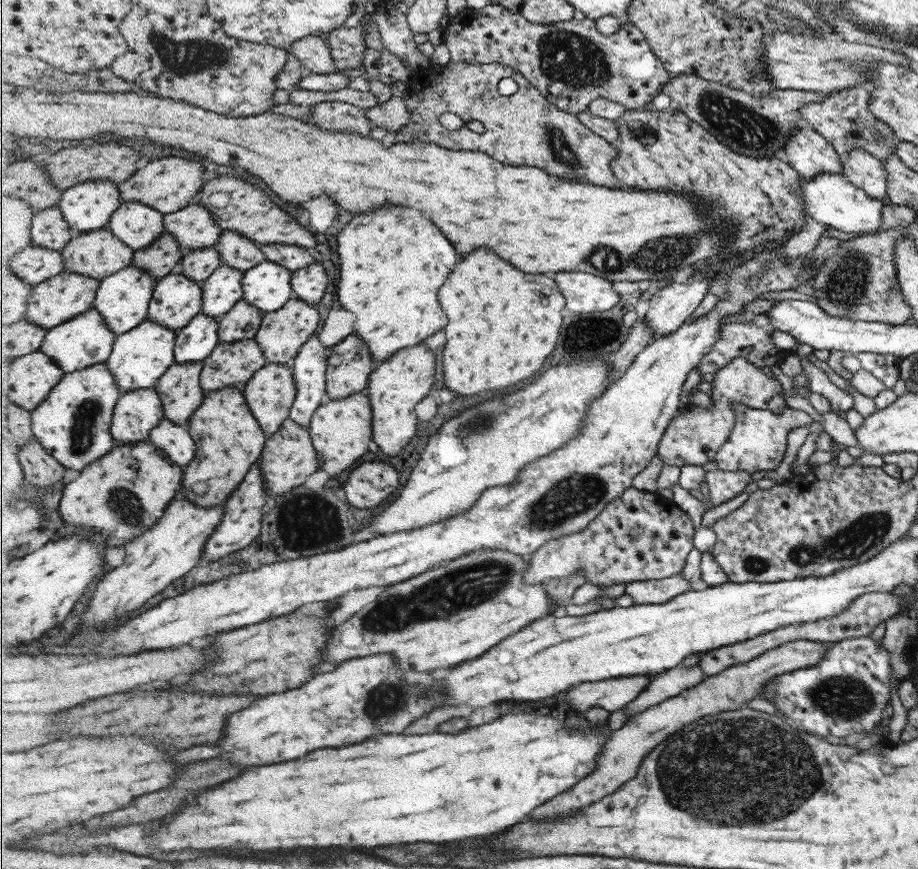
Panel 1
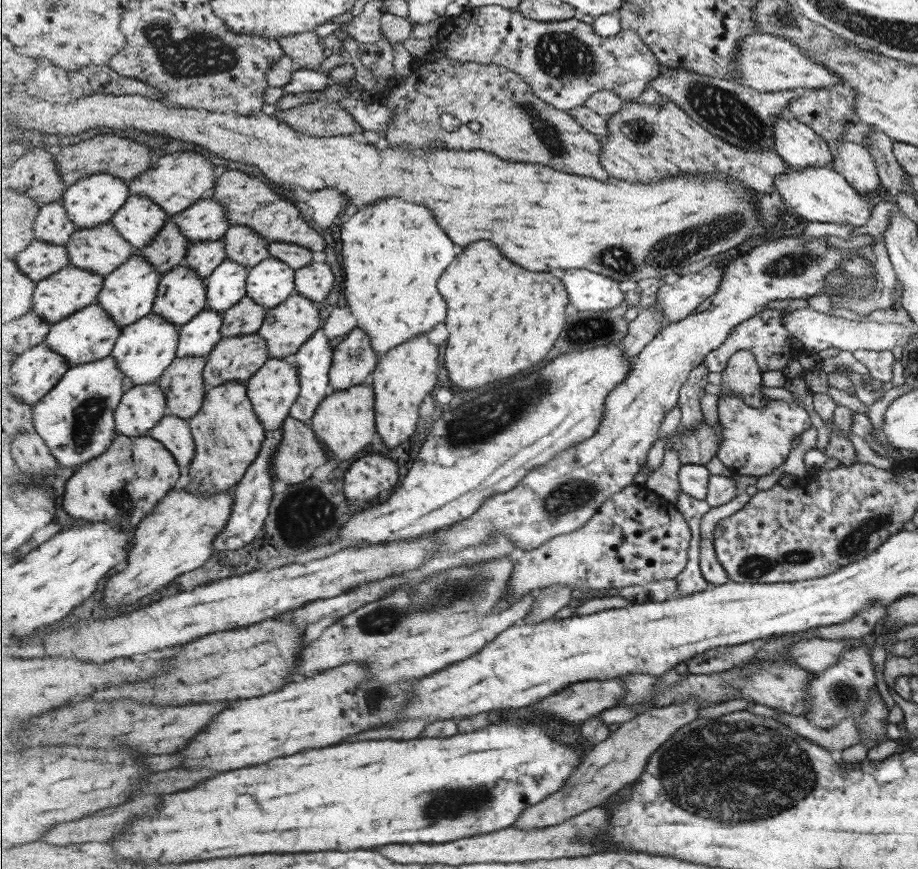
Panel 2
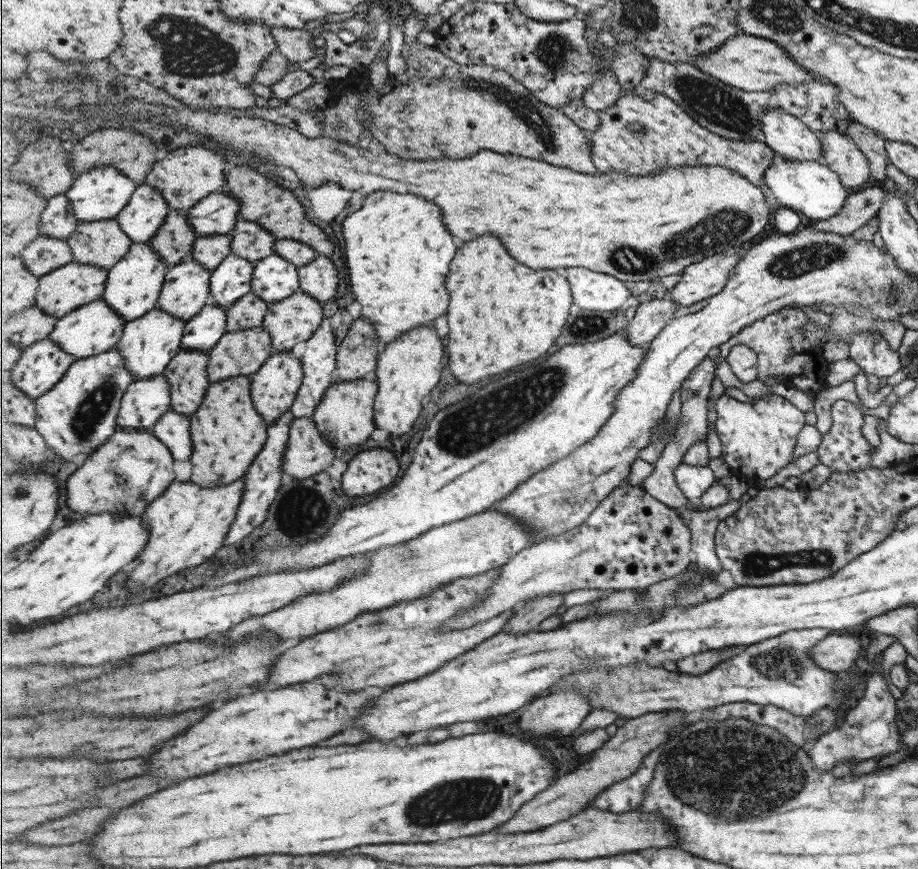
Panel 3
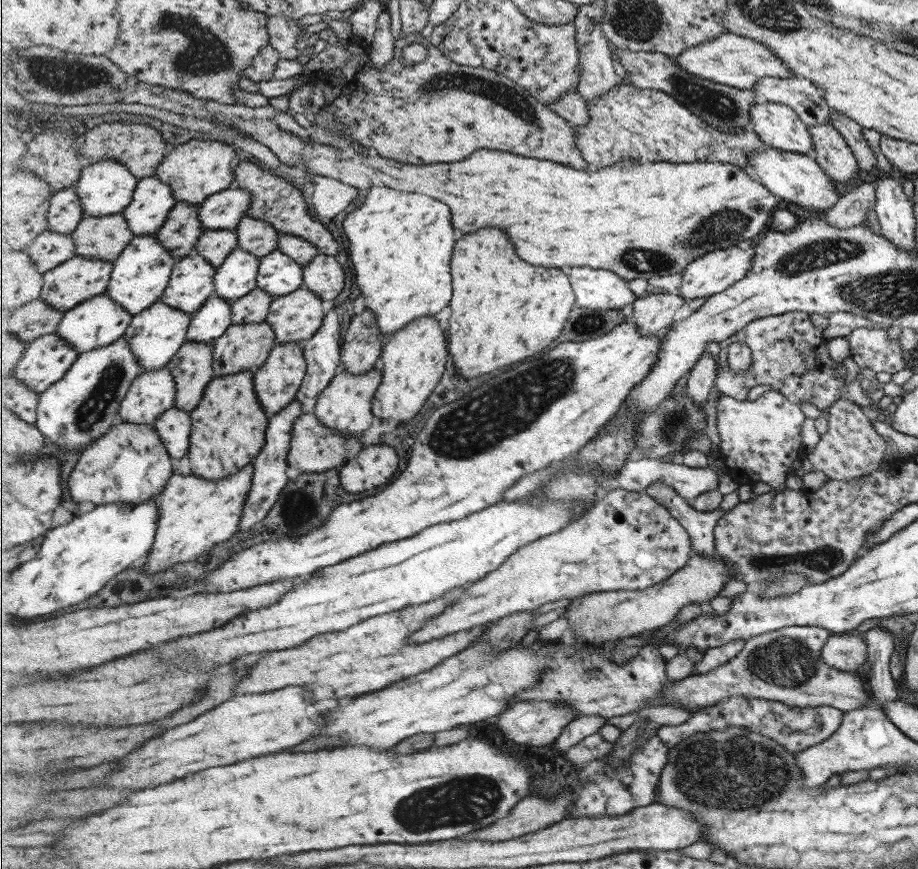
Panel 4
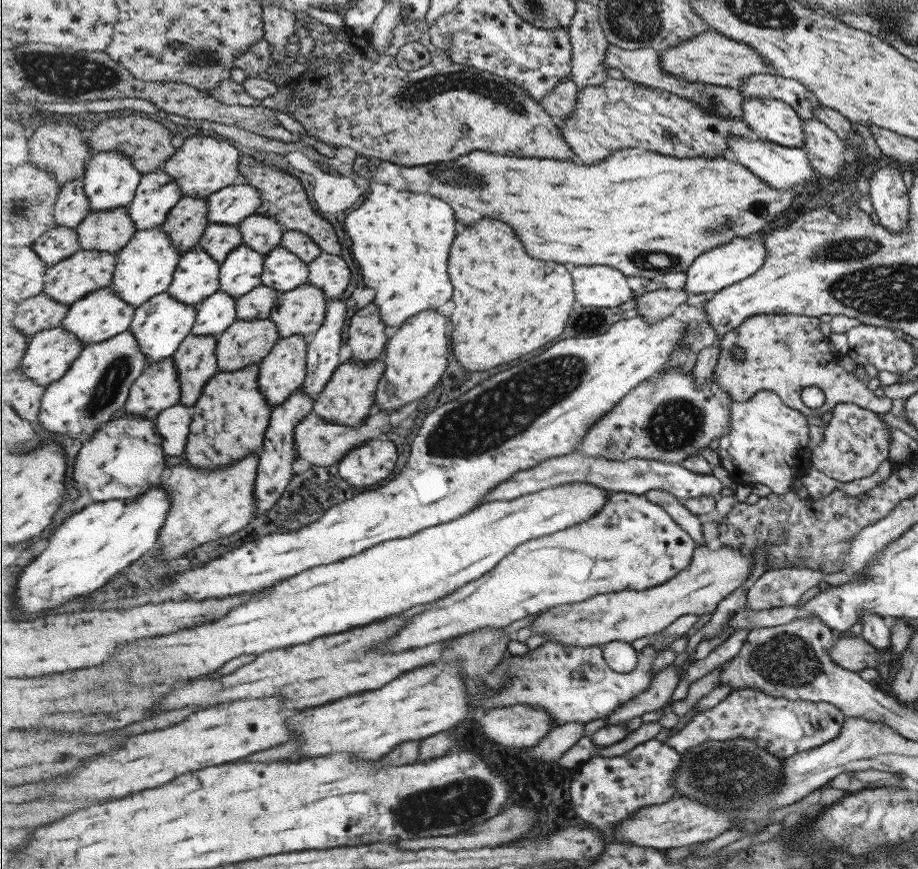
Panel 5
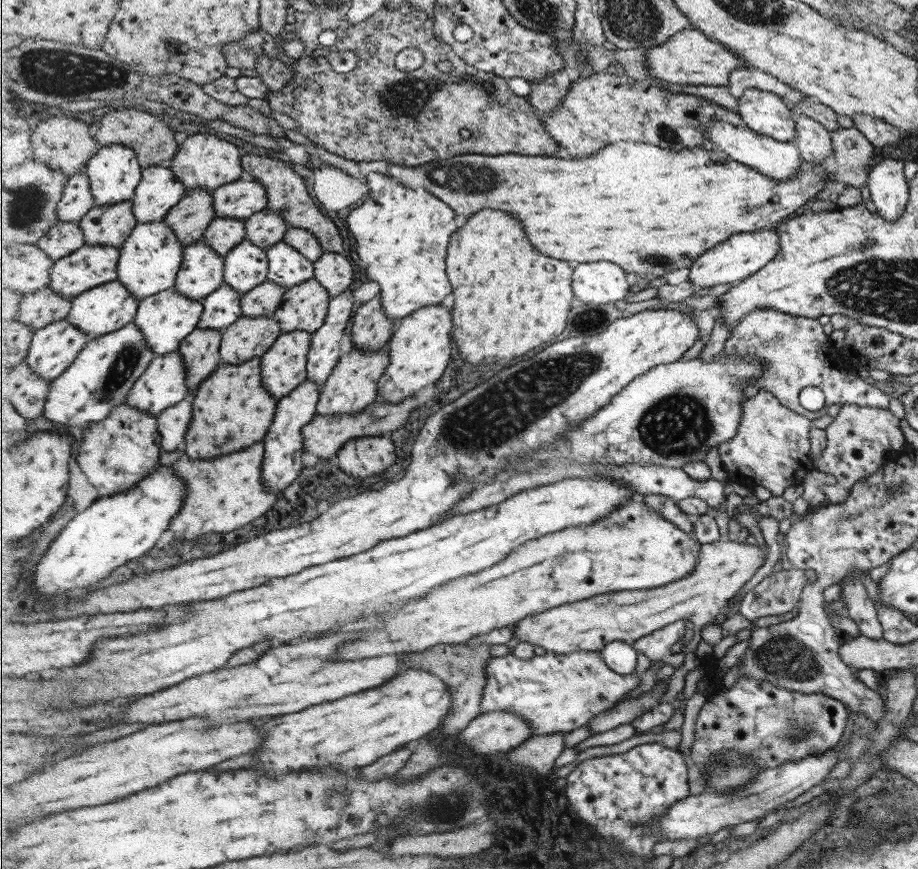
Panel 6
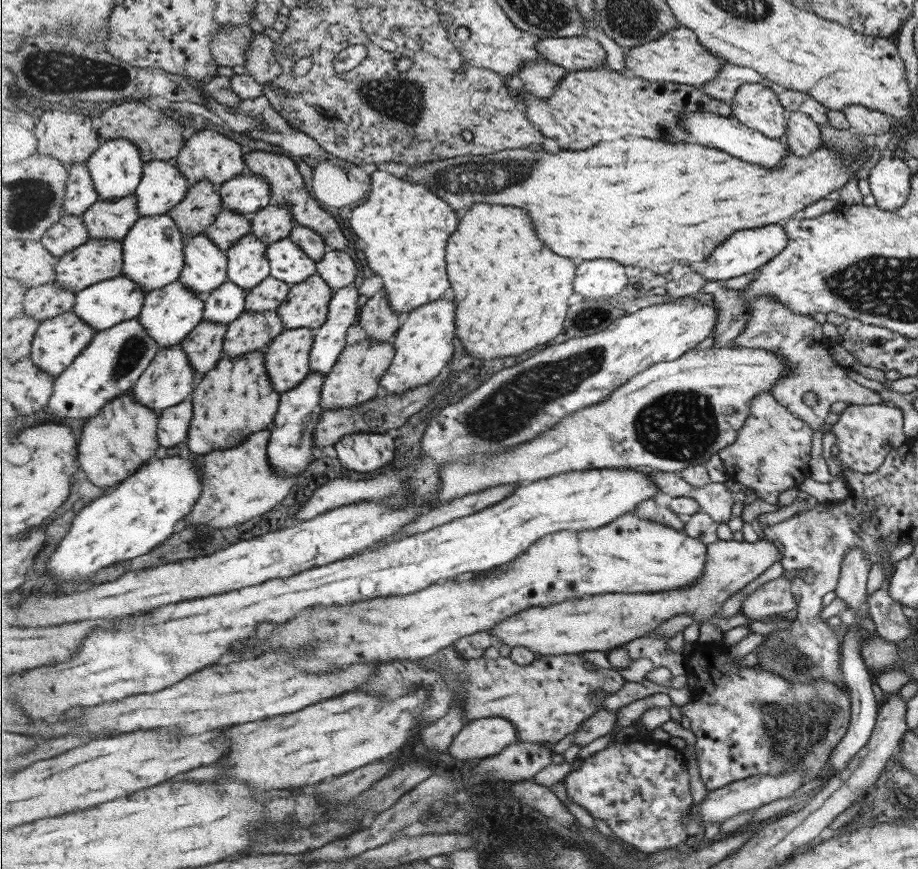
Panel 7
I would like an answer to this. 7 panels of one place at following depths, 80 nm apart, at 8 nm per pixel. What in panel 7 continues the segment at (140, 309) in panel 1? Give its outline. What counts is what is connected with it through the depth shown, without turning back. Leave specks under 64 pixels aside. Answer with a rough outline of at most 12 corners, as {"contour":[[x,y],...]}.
{"contour":[[171,215],[122,241],[124,274],[147,293],[182,277],[187,239]]}

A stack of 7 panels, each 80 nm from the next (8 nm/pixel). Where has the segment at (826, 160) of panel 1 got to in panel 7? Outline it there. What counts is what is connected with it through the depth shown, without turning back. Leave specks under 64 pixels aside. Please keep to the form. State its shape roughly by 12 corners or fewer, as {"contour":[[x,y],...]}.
{"contour":[[761,83],[739,87],[733,116],[763,136],[784,140],[785,110]]}

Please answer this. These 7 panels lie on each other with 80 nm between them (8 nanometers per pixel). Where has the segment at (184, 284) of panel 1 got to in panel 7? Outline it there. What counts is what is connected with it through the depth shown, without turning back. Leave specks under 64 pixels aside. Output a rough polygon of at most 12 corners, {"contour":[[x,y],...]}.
{"contour":[[207,232],[186,241],[179,281],[206,297],[229,280]]}

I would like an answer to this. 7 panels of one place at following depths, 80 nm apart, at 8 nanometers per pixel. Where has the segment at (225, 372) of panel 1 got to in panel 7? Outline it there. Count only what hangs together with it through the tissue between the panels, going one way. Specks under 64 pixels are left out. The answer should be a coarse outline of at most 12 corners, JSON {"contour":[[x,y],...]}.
{"contour":[[277,311],[228,324],[224,354],[265,351],[285,329]]}

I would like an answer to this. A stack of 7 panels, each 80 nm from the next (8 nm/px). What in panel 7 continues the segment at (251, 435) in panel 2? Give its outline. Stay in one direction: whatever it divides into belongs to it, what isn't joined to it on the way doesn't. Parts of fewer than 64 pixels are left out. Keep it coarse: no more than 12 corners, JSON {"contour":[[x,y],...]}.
{"contour":[[265,351],[224,356],[190,399],[199,457],[271,427]]}

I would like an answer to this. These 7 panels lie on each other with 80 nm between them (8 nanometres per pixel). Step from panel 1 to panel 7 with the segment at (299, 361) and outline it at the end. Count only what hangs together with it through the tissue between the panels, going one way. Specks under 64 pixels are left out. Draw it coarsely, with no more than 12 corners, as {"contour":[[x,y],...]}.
{"contour":[[360,290],[334,293],[326,324],[314,329],[311,371],[327,376],[357,322]]}

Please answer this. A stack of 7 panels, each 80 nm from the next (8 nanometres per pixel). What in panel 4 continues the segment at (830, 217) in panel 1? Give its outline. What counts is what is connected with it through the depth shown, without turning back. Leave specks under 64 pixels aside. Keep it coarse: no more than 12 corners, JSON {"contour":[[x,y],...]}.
{"contour":[[765,146],[750,158],[783,202],[823,214],[839,202],[811,154]]}

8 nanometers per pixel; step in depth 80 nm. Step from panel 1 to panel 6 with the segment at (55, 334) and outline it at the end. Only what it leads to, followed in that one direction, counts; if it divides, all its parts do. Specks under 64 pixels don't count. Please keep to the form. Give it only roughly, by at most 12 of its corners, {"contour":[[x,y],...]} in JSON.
{"contour":[[119,279],[72,300],[67,319],[89,338],[136,320],[140,300]]}

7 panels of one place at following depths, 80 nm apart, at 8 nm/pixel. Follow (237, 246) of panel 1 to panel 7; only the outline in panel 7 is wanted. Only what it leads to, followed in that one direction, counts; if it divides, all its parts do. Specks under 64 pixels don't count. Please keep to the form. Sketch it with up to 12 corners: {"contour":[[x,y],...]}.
{"contour":[[271,203],[252,216],[252,232],[265,244],[297,226],[287,205]]}

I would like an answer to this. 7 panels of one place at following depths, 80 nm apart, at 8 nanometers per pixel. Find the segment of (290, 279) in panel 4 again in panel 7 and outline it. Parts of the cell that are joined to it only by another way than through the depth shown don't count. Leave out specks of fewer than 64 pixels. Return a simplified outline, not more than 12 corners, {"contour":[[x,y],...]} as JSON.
{"contour":[[291,237],[269,245],[271,275],[298,285],[318,272]]}

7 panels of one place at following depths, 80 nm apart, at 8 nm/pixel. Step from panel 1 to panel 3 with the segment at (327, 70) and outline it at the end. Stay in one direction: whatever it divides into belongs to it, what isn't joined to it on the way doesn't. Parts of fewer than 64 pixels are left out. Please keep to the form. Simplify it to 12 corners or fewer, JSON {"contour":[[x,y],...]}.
{"contour":[[273,27],[280,53],[307,62],[320,53],[317,36],[303,29]]}

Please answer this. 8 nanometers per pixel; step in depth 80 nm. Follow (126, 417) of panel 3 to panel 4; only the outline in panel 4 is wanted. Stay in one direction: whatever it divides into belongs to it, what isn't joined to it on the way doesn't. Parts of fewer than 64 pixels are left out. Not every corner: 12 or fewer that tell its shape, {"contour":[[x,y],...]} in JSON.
{"contour":[[168,365],[142,372],[120,422],[150,424],[174,409],[178,384]]}

